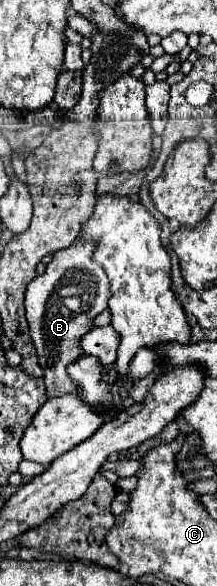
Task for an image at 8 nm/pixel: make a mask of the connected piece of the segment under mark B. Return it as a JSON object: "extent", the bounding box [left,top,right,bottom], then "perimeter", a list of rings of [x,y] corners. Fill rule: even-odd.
{"extent":[26,242,110,398],"perimeter":[[[74,242],[70,248],[56,252],[54,260],[46,266],[44,276],[36,276],[26,290],[26,320],[44,370],[44,384],[50,398],[76,392],[76,386],[66,374],[66,366],[84,354],[78,344],[80,336],[90,330],[92,318],[108,308],[108,304],[92,304],[98,300],[104,302],[110,296],[108,278],[102,266],[92,262],[92,250],[94,242]]]}

